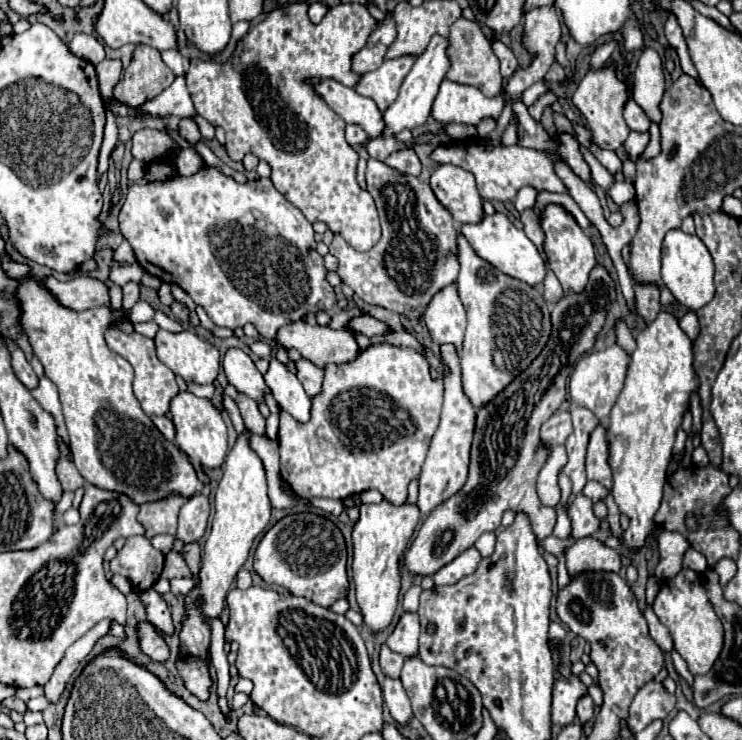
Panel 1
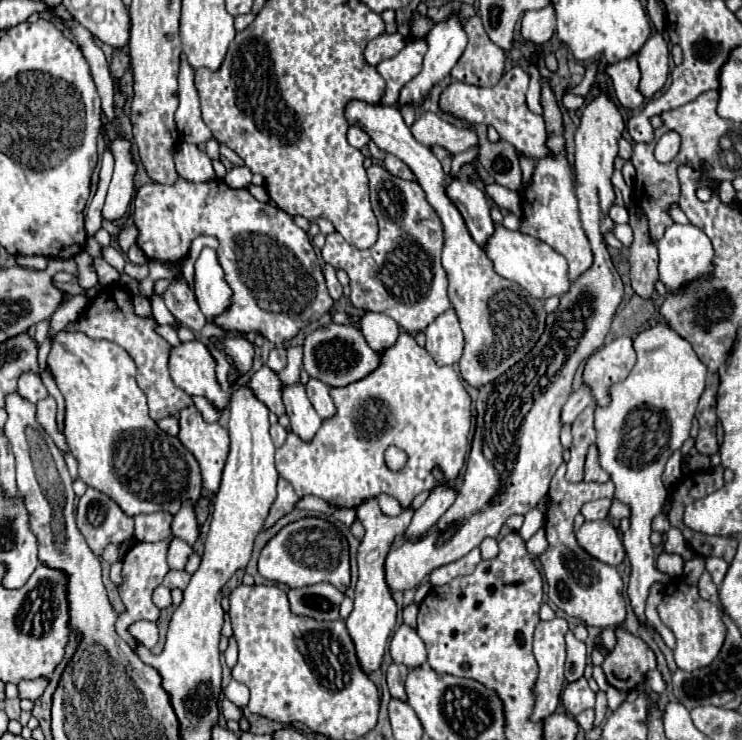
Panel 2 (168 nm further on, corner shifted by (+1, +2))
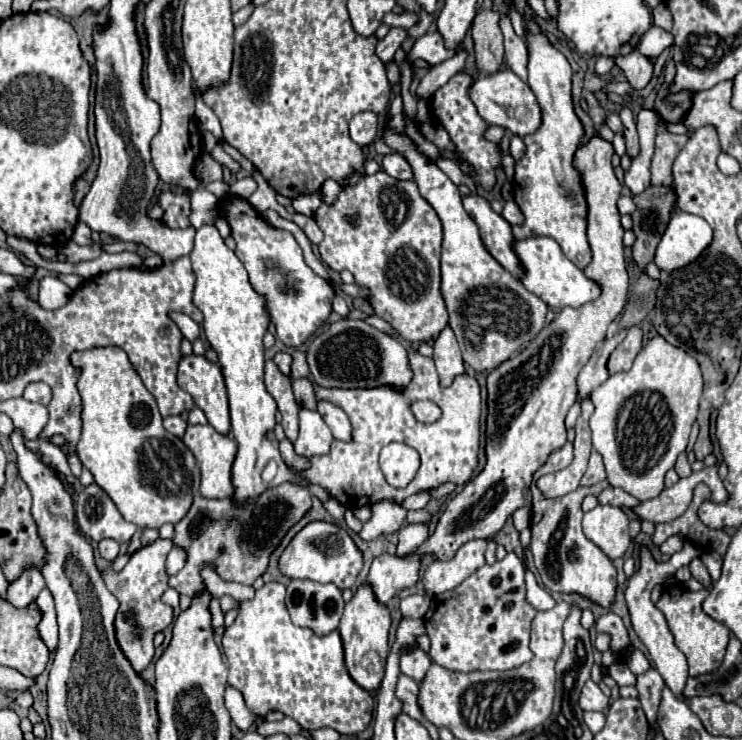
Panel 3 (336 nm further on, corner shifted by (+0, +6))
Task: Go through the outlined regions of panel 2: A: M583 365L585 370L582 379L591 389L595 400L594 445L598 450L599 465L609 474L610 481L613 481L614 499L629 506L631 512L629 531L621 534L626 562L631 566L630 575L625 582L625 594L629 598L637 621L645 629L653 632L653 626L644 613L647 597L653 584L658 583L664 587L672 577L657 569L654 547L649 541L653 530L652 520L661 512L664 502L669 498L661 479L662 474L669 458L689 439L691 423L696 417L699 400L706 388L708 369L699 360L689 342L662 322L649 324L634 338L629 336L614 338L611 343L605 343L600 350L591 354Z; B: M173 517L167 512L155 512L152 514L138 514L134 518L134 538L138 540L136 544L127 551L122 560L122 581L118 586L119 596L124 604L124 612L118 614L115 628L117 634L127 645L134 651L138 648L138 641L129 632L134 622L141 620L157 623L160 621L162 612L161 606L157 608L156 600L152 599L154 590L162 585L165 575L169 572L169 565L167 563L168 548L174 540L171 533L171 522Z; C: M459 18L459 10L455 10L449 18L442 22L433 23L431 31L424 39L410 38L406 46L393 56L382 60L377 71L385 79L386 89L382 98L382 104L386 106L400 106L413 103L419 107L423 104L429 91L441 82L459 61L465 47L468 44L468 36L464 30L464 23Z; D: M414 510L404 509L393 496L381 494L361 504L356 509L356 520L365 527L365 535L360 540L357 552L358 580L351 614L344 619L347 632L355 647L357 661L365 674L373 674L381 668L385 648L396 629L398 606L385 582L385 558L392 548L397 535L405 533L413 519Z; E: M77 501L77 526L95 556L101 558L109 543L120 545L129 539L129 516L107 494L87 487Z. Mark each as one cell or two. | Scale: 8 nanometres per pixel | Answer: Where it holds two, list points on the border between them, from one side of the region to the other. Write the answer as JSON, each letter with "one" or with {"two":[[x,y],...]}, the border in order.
{"A":{"two":[[633,338],[634,365],[624,379],[608,388],[608,402],[595,405]]},"B":{"two":[[172,535],[159,541],[138,542]]},"C":{"two":[[425,38],[427,48],[422,59],[422,66],[400,90],[397,98],[398,105]]},"D":{"two":[[376,498],[380,509],[387,515],[397,515],[404,509]]},"E":"one"}

